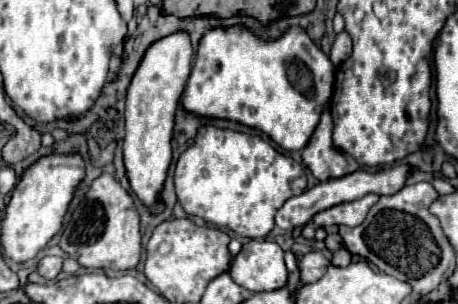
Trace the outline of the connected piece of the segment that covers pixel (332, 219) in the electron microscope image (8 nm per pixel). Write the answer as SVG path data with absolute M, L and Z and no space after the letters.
M365 195L361 199L355 199L351 203L341 203L341 205L335 205L331 209L325 209L321 213L317 213L311 223L307 223L301 231L303 237L311 237L319 227L331 227L331 225L347 225L347 227L355 227L355 225L361 225L369 207L373 207L377 203L377 195Z

